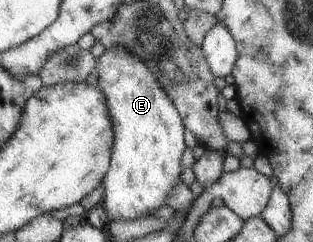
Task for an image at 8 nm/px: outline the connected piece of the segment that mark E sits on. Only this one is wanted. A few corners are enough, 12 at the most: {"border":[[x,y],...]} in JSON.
{"border":[[96,58],[114,131],[100,206],[153,216],[181,182],[183,117],[146,61]]}

